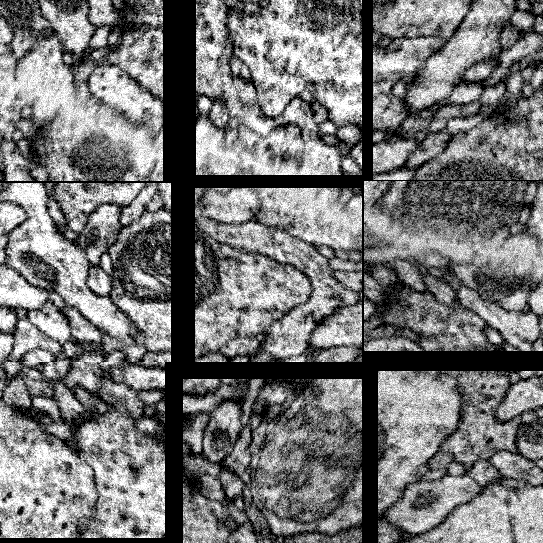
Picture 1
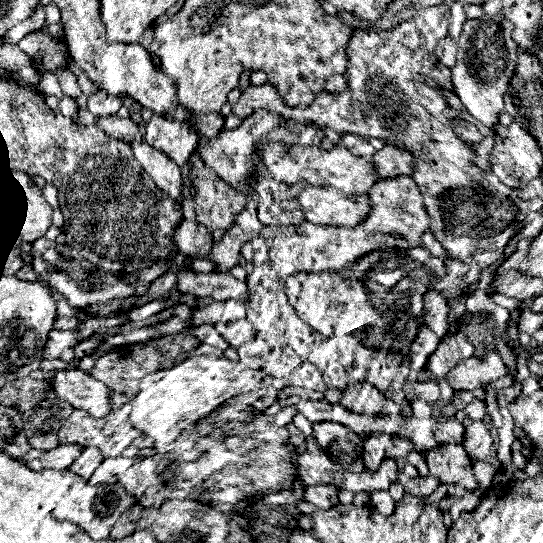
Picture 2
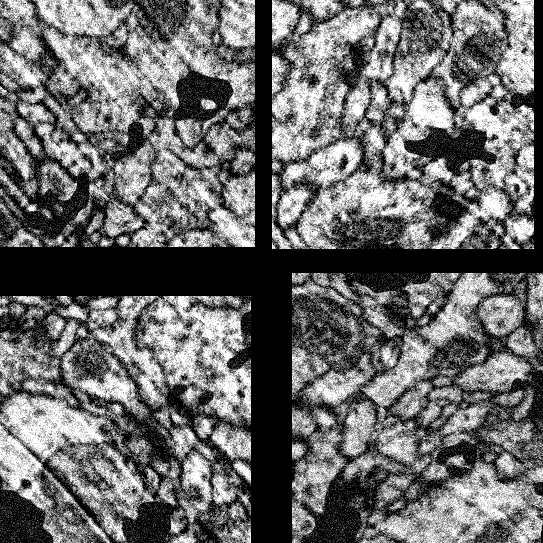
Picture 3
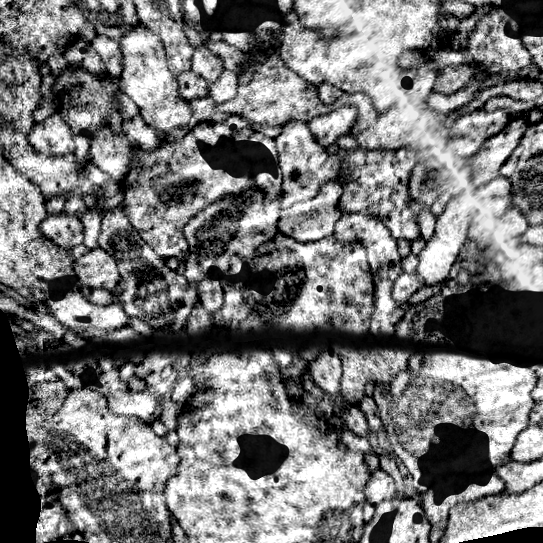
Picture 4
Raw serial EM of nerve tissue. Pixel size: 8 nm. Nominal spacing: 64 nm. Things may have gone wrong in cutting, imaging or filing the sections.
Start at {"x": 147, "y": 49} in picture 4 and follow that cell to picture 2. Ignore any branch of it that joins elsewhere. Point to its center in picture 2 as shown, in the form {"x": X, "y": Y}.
{"x": 518, "y": 156}

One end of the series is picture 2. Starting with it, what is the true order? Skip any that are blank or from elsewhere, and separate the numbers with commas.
2, 1, 3, 4

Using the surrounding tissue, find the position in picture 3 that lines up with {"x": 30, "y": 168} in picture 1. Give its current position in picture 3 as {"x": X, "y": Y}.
{"x": 442, "y": 236}

